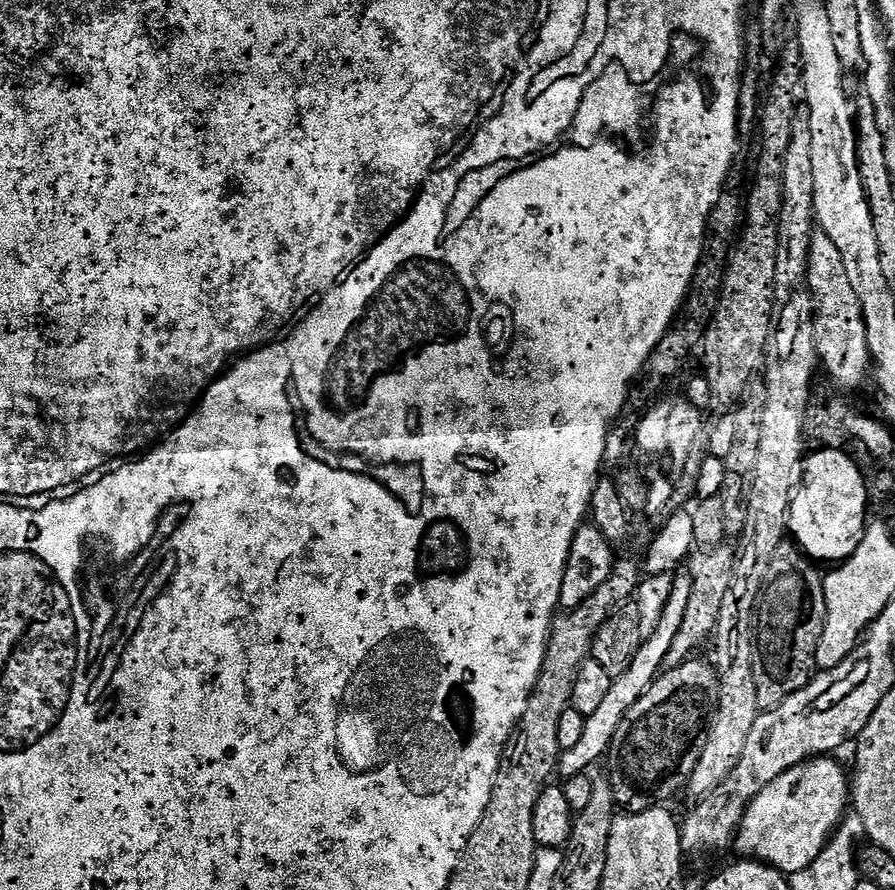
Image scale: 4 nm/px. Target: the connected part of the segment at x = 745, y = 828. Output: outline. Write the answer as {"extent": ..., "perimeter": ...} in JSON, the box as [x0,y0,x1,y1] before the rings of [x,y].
{"extent":[734,758,850,874],"perimeter":[[[813,758],[786,770],[770,782],[754,798],[740,828],[734,848],[744,858],[755,858],[778,871],[791,874],[806,870],[828,844],[832,833],[840,827],[850,804],[850,780],[836,758]]]}

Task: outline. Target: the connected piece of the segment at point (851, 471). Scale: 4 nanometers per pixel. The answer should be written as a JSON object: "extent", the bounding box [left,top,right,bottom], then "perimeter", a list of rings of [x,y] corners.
{"extent":[788,448,869,562],"perimeter":[[[826,448],[816,450],[811,456],[812,453],[804,460],[804,475],[800,477],[800,487],[792,497],[788,532],[813,561],[843,562],[858,550],[869,523],[868,487],[864,484],[860,467],[849,453]]]}

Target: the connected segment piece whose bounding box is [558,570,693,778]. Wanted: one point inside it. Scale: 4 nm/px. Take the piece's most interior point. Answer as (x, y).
(599, 728)

